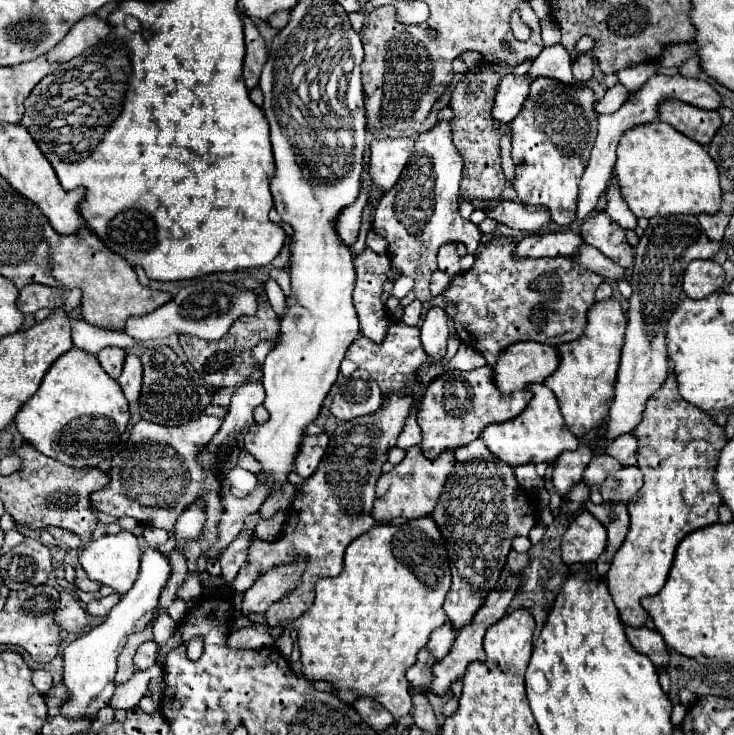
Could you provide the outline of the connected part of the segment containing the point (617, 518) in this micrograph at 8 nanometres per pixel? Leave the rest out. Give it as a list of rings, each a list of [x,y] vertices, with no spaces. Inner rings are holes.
[[[587,501],[585,509],[593,517],[597,517],[605,525],[605,529],[607,529],[607,549],[597,559],[597,573],[601,577],[605,577],[607,571],[609,571],[613,555],[617,553],[617,549],[623,545],[623,541],[627,537],[629,513],[627,513],[627,507],[621,505],[621,503],[615,503],[615,505],[605,505],[605,503],[603,505],[595,505],[595,503]]]

